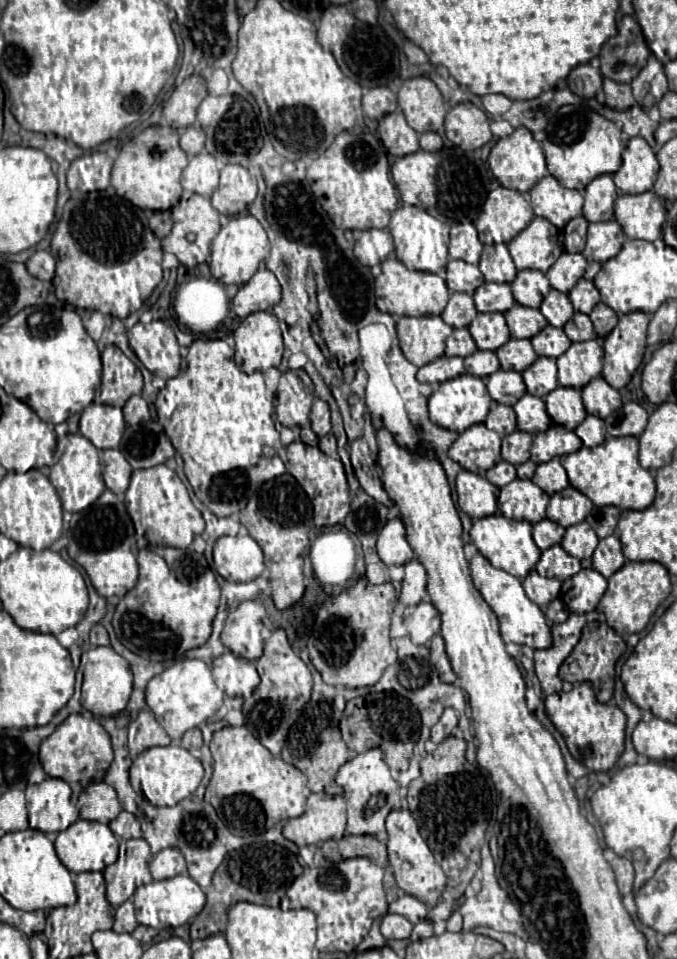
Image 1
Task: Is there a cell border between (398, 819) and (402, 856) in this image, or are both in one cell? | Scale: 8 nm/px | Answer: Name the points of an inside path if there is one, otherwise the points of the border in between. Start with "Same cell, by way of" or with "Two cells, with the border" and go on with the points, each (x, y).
Same cell, by way of (391, 828)

